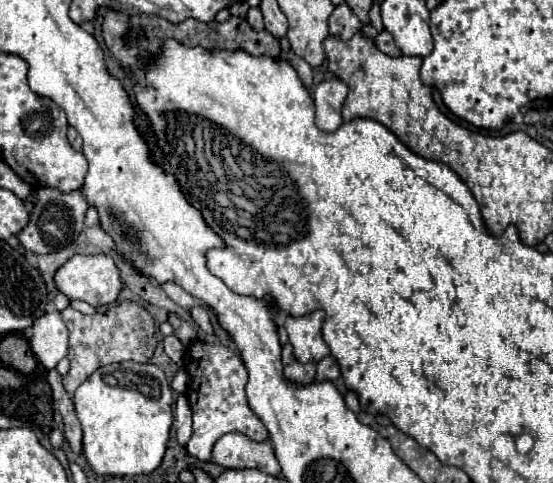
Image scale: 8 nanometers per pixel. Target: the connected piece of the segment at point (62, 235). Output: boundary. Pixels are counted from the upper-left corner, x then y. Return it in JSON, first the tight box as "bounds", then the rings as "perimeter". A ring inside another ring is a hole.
{"bounds":[17,188,87,254],"perimeter":[[[37,188],[37,192],[39,192],[39,204],[35,204],[35,208],[31,210],[31,220],[27,228],[17,234],[17,238],[25,250],[31,250],[35,254],[51,254],[69,246],[75,240],[75,232],[77,236],[83,232],[85,228],[83,216],[87,210],[87,200],[79,190],[63,194],[55,188]]]}

